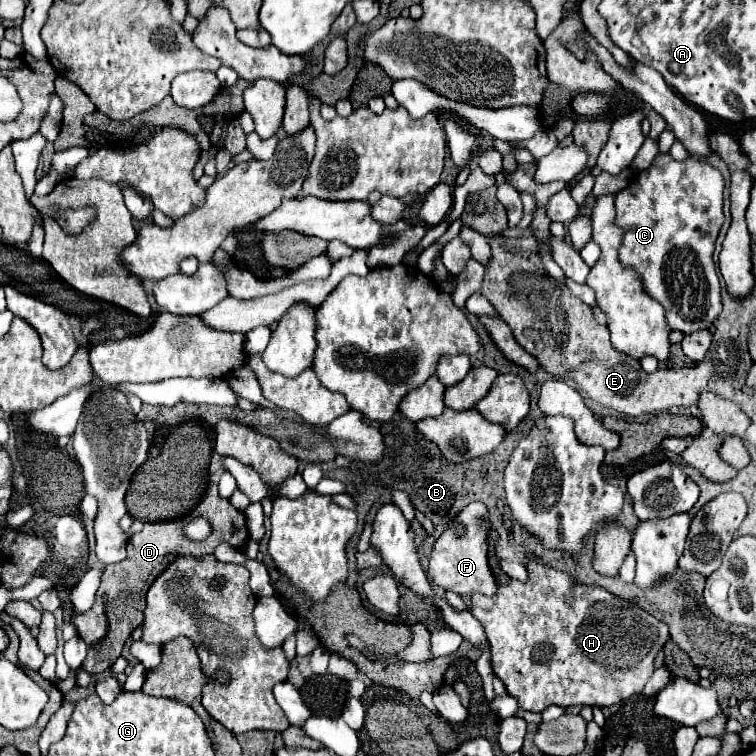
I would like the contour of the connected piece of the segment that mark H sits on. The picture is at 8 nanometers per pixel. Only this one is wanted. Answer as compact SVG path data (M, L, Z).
M528 560L526 568L532 580L536 580L536 586L524 588L518 580L510 580L508 586L500 586L494 598L472 596L470 606L472 616L486 628L492 646L492 668L504 682L506 692L518 698L520 706L530 712L542 712L552 704L614 706L618 700L640 694L654 672L654 656L668 640L668 626L644 612L638 604L622 600L604 588L580 586L568 574L540 566L534 560Z

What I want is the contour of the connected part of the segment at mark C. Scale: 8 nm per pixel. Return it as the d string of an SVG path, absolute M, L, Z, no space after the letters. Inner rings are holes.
M658 154L652 166L636 174L630 184L616 194L616 226L624 230L622 244L618 248L618 260L624 268L632 268L642 282L644 292L660 302L666 310L666 324L672 330L696 332L712 326L716 316L722 310L720 304L720 280L714 266L714 246L718 232L724 224L722 212L722 194L724 178L722 174L698 160L676 162L670 154Z

